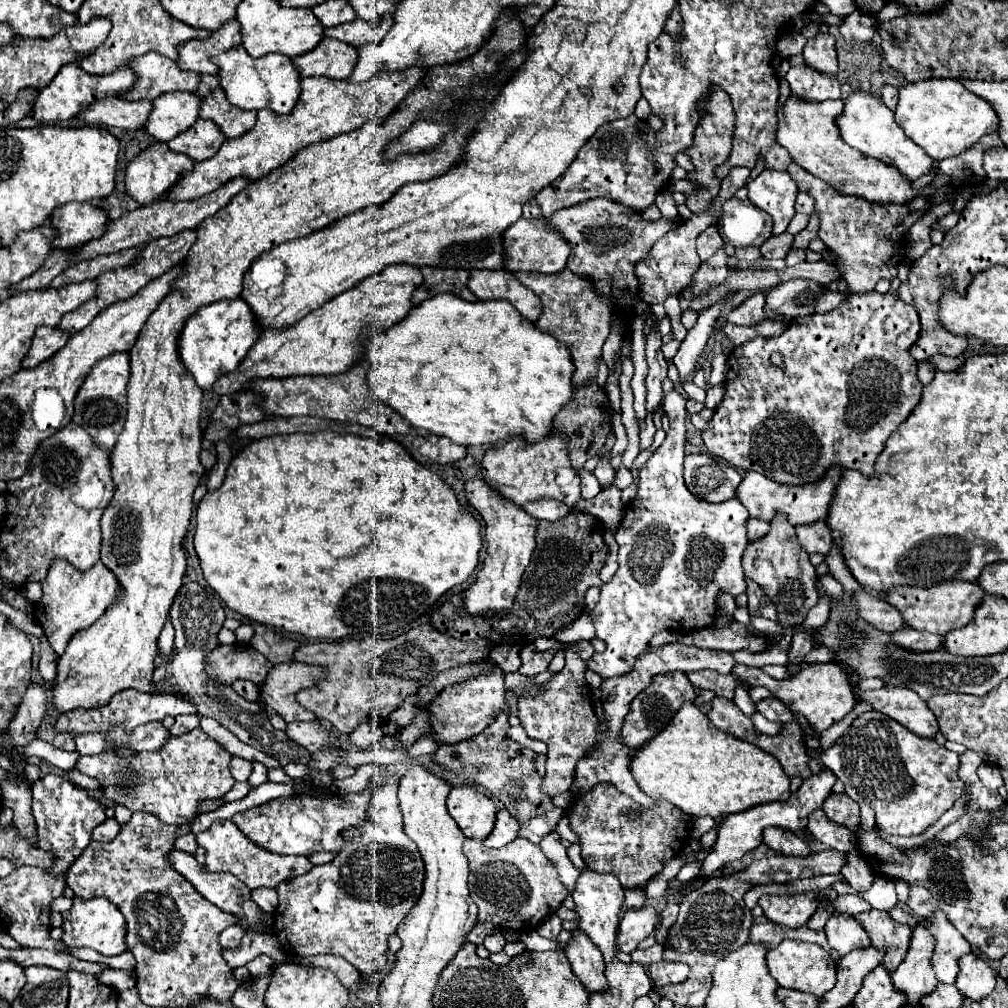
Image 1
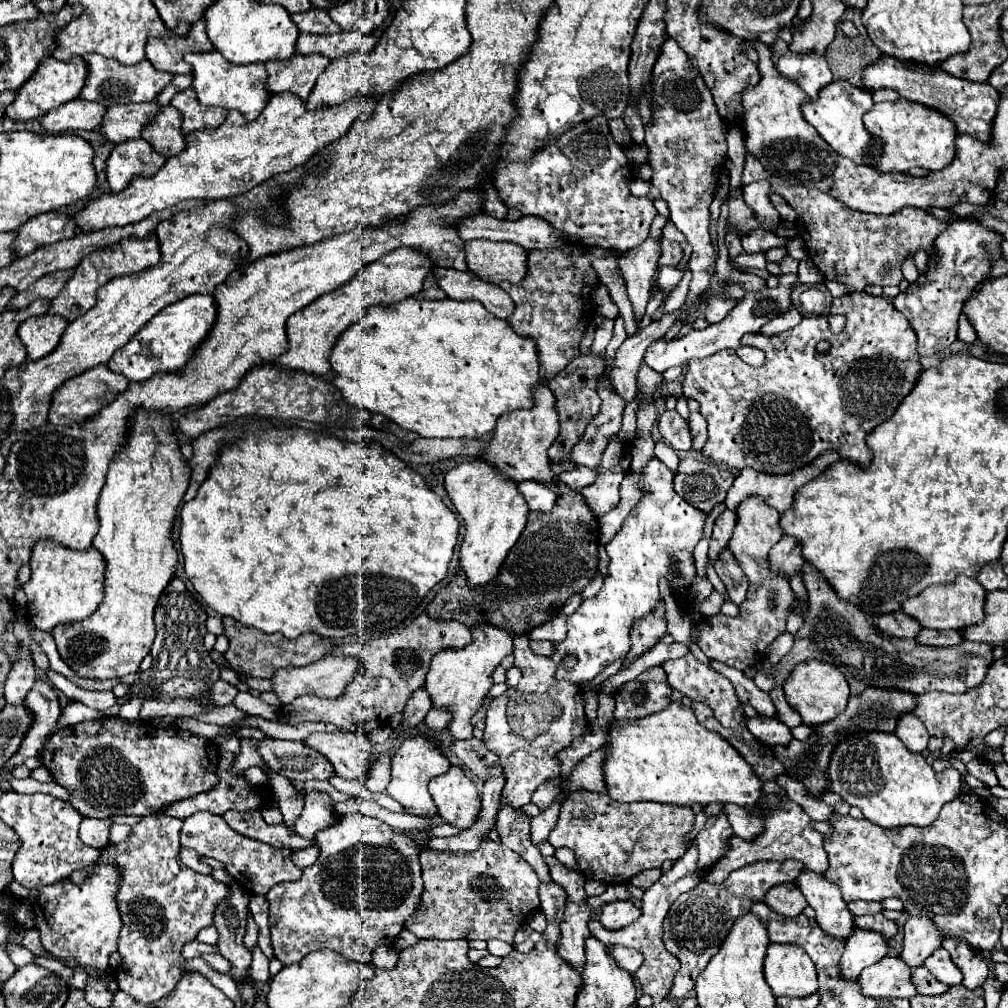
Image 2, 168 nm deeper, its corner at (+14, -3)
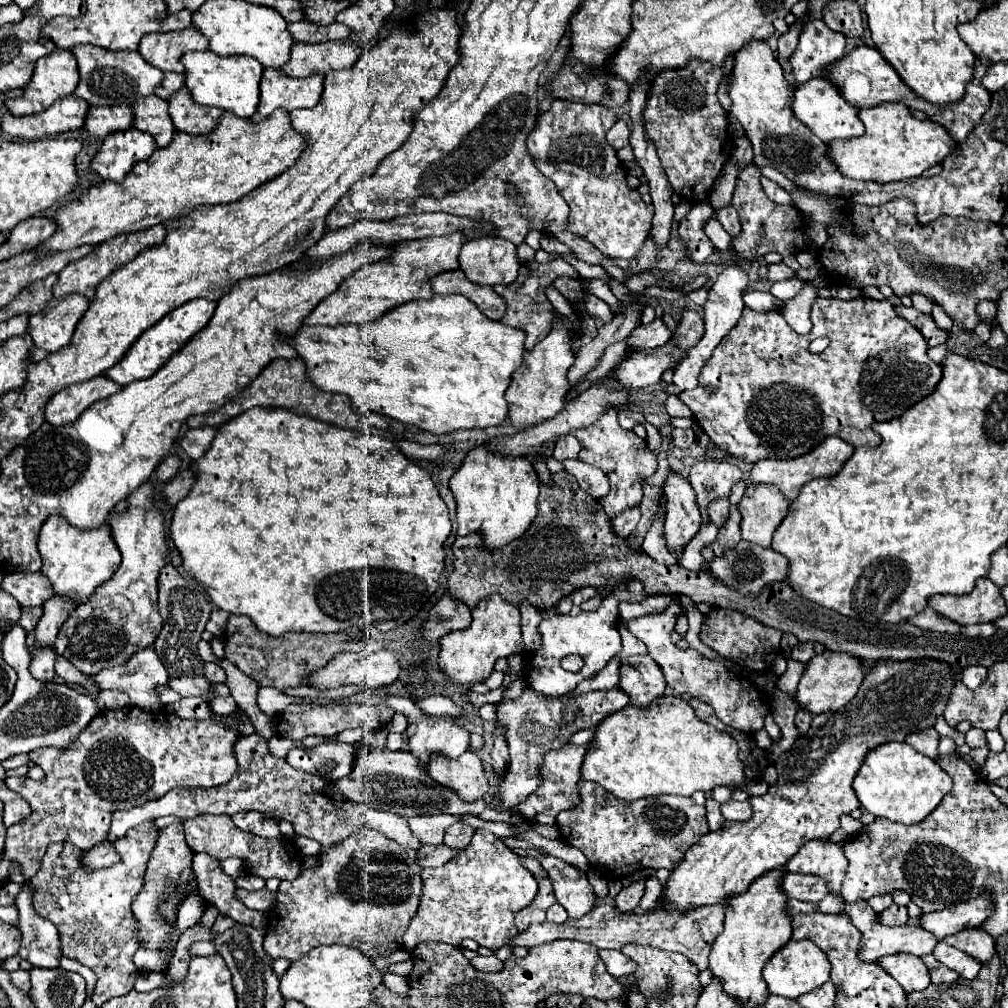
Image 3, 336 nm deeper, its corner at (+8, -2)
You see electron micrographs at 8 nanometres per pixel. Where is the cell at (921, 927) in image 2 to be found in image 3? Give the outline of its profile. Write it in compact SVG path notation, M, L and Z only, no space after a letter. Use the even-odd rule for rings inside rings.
M980 895L976 899L970 899L966 903L960 903L956 907L944 909L944 911L924 913L920 917L920 927L926 929L928 933L934 933L934 937L938 941L942 941L944 937L954 935L962 929L978 927L992 911L994 911L992 897Z

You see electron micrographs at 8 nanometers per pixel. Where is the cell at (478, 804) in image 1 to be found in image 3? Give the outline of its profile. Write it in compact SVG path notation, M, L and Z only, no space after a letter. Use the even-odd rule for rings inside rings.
M472 751L462 753L458 759L448 759L444 755L430 757L428 773L434 781L446 785L464 801L484 799L490 787L484 777L482 761Z

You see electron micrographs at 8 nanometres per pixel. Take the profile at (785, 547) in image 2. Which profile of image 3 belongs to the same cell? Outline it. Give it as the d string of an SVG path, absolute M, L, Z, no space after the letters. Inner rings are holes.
M740 541L734 549L728 549L724 557L714 557L710 561L712 575L722 579L730 587L738 585L738 593L742 593L742 595L756 595L770 581L786 579L788 569L790 567L786 565L786 557L782 557L780 553L774 553L774 549L764 549L760 545L746 543L746 541Z

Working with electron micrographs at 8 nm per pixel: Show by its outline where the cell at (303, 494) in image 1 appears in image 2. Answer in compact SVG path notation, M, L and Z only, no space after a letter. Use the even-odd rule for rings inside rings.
M298 426L246 430L236 442L222 446L196 498L182 504L180 520L184 572L194 584L196 592L208 602L208 606L214 608L220 616L230 616L248 628L262 630L264 634L280 632L290 640L304 632L318 632L330 640L342 640L346 636L380 636L398 626L416 610L428 590L446 578L460 528L456 514L426 486L424 478L382 444L340 440L326 432L312 432Z

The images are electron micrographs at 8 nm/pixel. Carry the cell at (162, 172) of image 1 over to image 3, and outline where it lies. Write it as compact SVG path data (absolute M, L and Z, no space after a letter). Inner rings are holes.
M138 129L118 131L104 139L100 153L92 161L92 169L108 181L122 183L122 179L140 161L148 161L156 145L148 133Z

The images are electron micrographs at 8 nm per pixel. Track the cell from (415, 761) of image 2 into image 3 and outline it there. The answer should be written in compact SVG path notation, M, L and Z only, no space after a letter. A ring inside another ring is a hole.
M450 715L428 717L410 723L410 727L406 729L406 737L410 753L414 753L420 759L422 767L428 765L432 753L458 759L470 745L468 731L460 729Z

